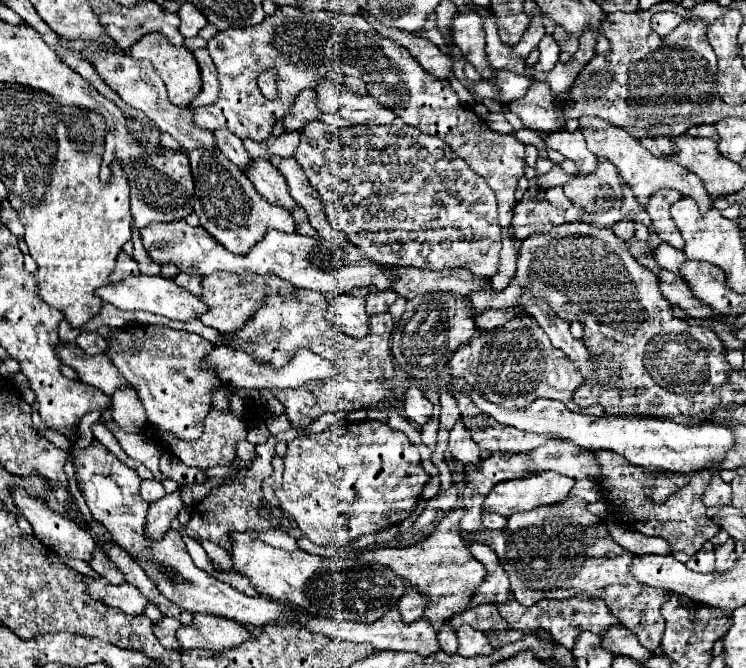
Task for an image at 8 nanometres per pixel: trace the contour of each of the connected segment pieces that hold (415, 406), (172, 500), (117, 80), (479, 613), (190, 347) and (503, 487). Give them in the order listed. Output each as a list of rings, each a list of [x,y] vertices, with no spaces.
[[[412,387],[412,391],[408,391],[408,395],[404,397],[404,417],[422,427],[430,415],[432,403],[422,395],[420,387]]]
[[[180,491],[164,495],[156,503],[152,503],[148,507],[148,515],[146,515],[146,527],[144,527],[146,537],[152,539],[152,541],[162,539],[168,533],[172,519],[176,517],[176,513],[182,507],[184,505],[182,505],[182,499],[180,499]]]
[[[108,51],[94,53],[90,57],[90,61],[92,61],[94,69],[98,71],[98,75],[104,79],[104,83],[110,89],[114,89],[126,105],[144,111],[164,133],[170,133],[180,143],[180,147],[184,151],[192,151],[192,149],[212,151],[212,149],[216,149],[212,133],[204,131],[192,123],[192,111],[188,107],[180,109],[170,103],[170,99],[166,95],[166,87],[164,87],[160,75],[156,73],[156,69],[152,67],[152,63],[132,59],[128,53],[108,53]]]
[[[482,603],[478,607],[466,609],[460,615],[454,615],[450,619],[452,627],[460,627],[460,625],[470,625],[480,629],[482,633],[490,633],[490,631],[506,631],[508,623],[500,617],[496,605],[492,603]]]
[[[130,325],[112,329],[106,341],[106,357],[138,391],[148,421],[180,439],[198,439],[204,431],[204,417],[212,405],[212,389],[220,385],[214,373],[200,369],[202,359],[214,345],[200,335],[174,331],[164,325]]]
[[[554,471],[504,481],[488,493],[482,503],[482,513],[498,513],[502,517],[510,517],[520,511],[530,511],[538,505],[554,505],[568,495],[572,485],[574,479]]]

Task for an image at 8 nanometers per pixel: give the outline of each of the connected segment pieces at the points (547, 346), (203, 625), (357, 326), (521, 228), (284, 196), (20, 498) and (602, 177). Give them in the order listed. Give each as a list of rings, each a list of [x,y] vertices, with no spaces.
[[[522,315],[494,331],[478,335],[450,357],[450,377],[462,377],[480,395],[484,395],[484,399],[504,409],[528,407],[532,399],[546,397],[562,401],[570,411],[576,411],[578,405],[574,405],[572,395],[583,384],[584,377],[560,349],[552,347],[544,329],[536,325],[538,323],[530,315]]]
[[[192,613],[192,623],[188,627],[182,625],[176,639],[182,649],[222,651],[250,639],[250,633],[232,619]]]
[[[354,295],[334,297],[328,305],[326,321],[344,335],[350,335],[354,339],[362,339],[370,331],[364,297]]]
[[[536,187],[536,195],[530,195],[528,191],[514,207],[514,219],[512,227],[516,233],[516,239],[524,241],[526,237],[534,233],[548,233],[550,227],[566,223],[564,209],[558,209],[548,203],[544,189]]]
[[[252,159],[252,167],[248,167],[248,171],[244,171],[248,175],[248,179],[254,183],[256,191],[266,197],[270,203],[280,205],[288,211],[294,211],[296,203],[292,201],[288,187],[284,183],[284,177],[276,171],[276,167],[272,167],[270,161],[266,159]]]
[[[12,487],[12,497],[14,503],[18,507],[18,511],[30,521],[30,525],[34,527],[34,535],[52,551],[56,551],[58,555],[70,555],[74,559],[82,559],[82,561],[90,561],[92,559],[92,551],[96,547],[90,531],[84,531],[78,523],[70,521],[66,515],[60,515],[56,511],[52,511],[44,501],[38,501],[36,497],[28,495],[22,487]]]
[[[602,161],[592,175],[576,177],[564,185],[568,199],[574,205],[594,205],[584,207],[586,213],[596,213],[602,225],[620,221],[620,203],[622,203],[622,179],[616,167],[608,161]]]

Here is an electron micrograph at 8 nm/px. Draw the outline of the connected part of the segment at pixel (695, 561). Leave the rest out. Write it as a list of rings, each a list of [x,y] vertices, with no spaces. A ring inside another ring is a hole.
[[[712,541],[704,543],[704,547],[696,555],[692,555],[686,565],[696,573],[712,573],[714,571],[714,543]]]

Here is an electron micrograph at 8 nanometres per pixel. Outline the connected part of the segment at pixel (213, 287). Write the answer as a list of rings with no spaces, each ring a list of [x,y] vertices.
[[[218,271],[212,273],[208,277],[202,279],[202,299],[208,305],[208,311],[204,315],[200,315],[200,321],[220,333],[232,333],[236,329],[240,329],[248,317],[262,305],[262,299],[266,295],[290,295],[294,291],[294,285],[286,283],[284,279],[278,279],[278,275],[230,275],[226,271]]]

